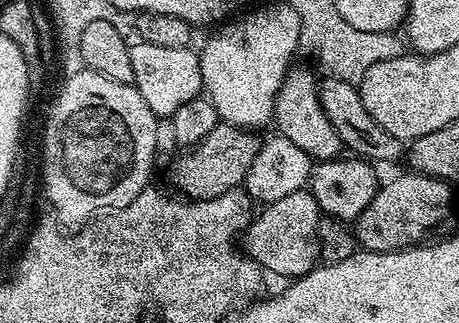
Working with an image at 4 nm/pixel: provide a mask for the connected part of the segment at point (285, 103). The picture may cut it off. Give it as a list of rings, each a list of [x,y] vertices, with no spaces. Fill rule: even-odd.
[[[296,66],[283,78],[283,84],[275,98],[273,127],[278,134],[293,141],[297,149],[305,149],[305,153],[315,161],[338,159],[344,150],[333,125],[329,125],[329,117],[325,117],[325,109],[319,103],[317,78],[307,67]]]

